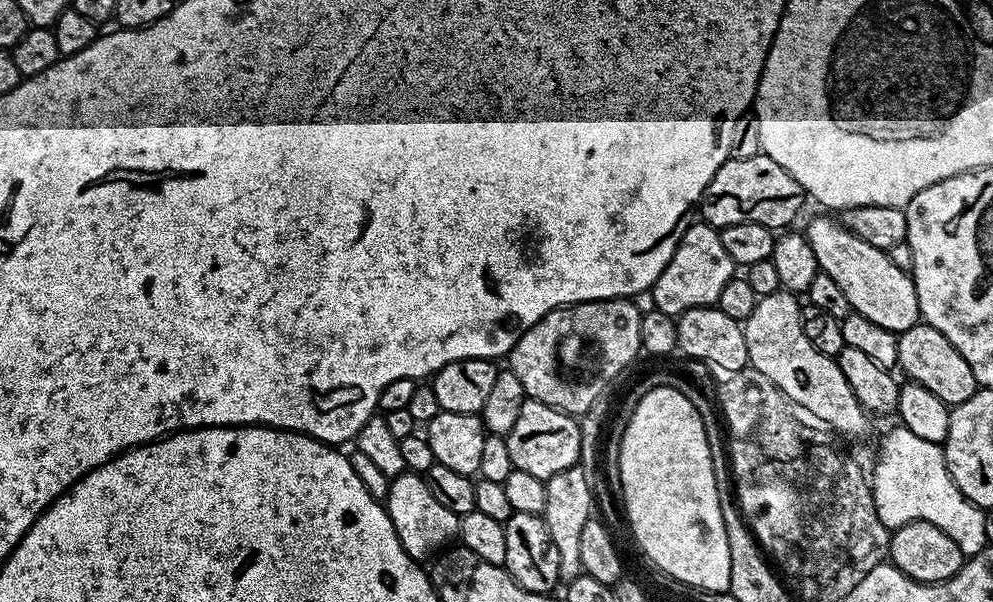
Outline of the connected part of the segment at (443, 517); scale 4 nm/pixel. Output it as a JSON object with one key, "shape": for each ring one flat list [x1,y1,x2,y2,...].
{"shape":[[406,470,400,476,391,477,386,507,390,522,394,522,394,530,406,554,410,554,417,562,435,557,460,535,460,517,446,510,446,506,441,506,434,499,434,494,430,494,430,486,423,475]]}

